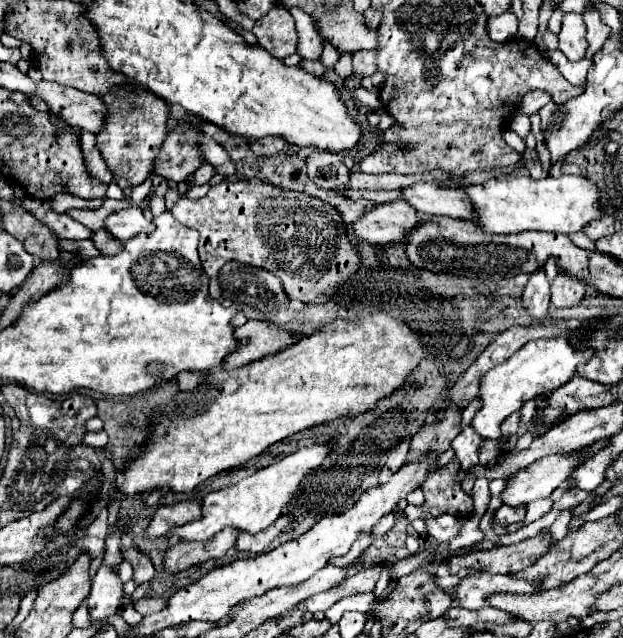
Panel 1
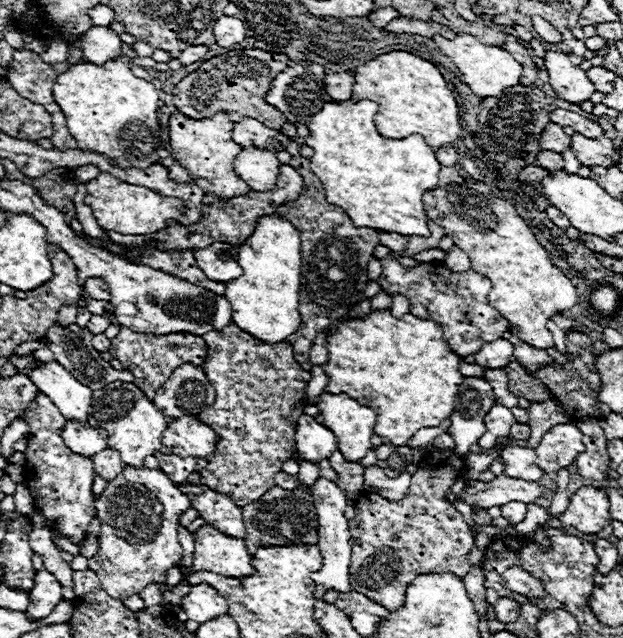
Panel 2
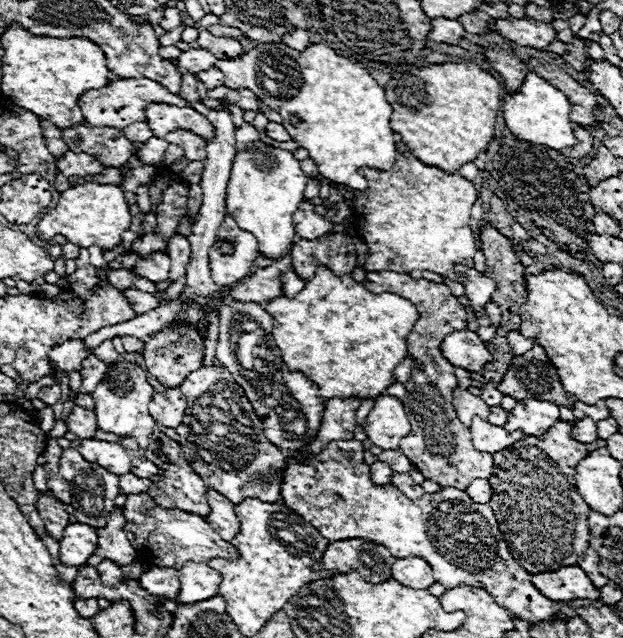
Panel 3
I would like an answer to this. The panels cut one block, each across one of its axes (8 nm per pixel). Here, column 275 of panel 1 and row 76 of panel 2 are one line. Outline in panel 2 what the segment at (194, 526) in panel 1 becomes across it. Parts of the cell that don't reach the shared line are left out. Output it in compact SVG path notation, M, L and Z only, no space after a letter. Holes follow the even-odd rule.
M458 34L454 40L446 40L442 36L434 36L432 38L440 50L452 58L452 62L458 66L458 70L464 76L464 82L472 88L472 92L480 98L488 98L488 96L500 96L504 90L512 90L514 86L520 84L520 76L522 76L522 64L518 64L506 50L498 48L498 46L486 46L482 42L478 42L474 36L470 34Z

